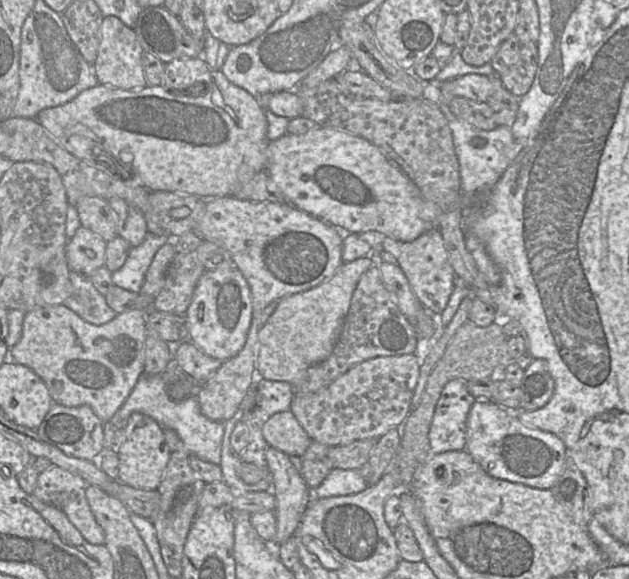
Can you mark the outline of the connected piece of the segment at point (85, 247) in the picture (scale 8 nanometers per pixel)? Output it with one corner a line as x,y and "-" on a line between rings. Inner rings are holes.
80,226
66,243
66,257
70,270
89,276
105,266
107,242
92,230

